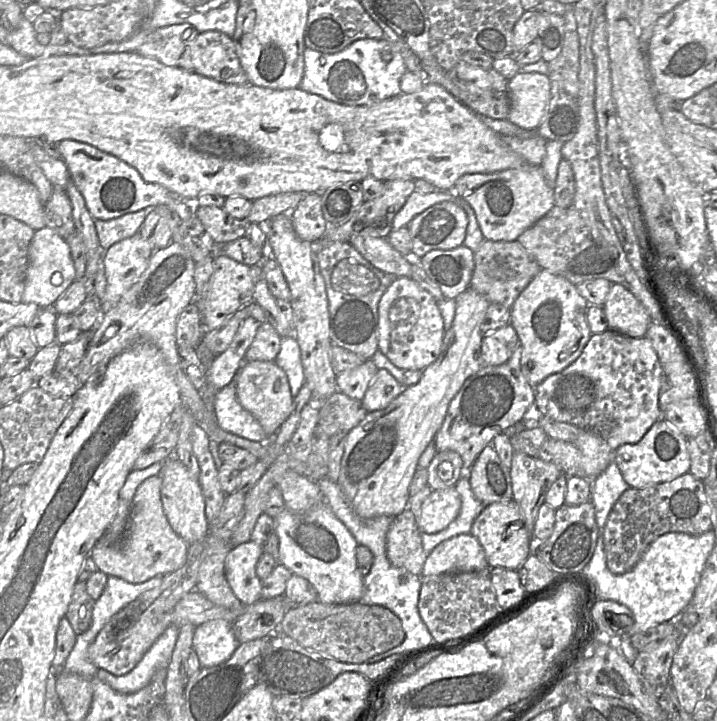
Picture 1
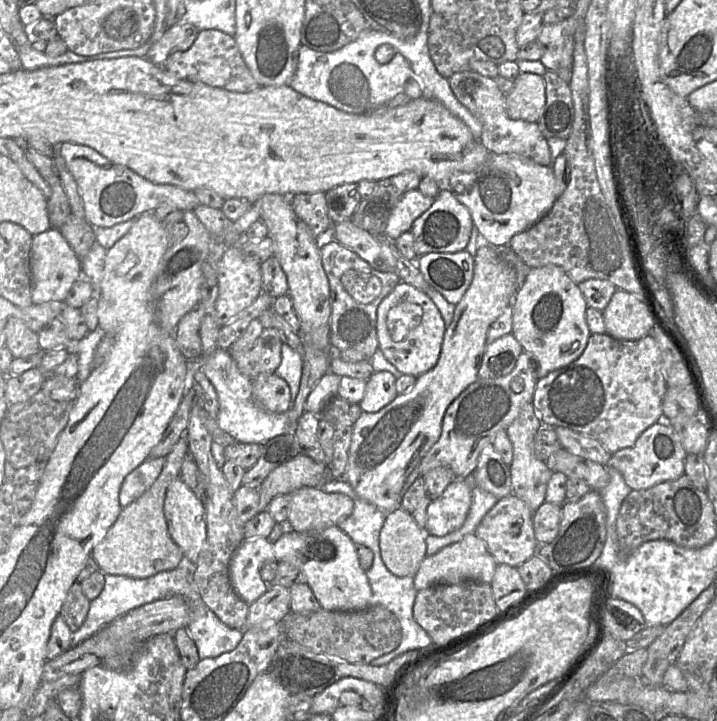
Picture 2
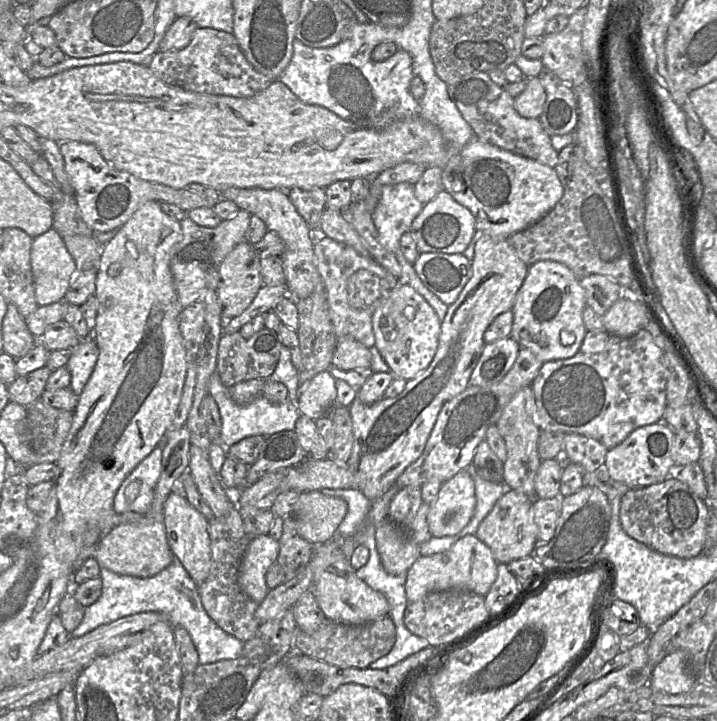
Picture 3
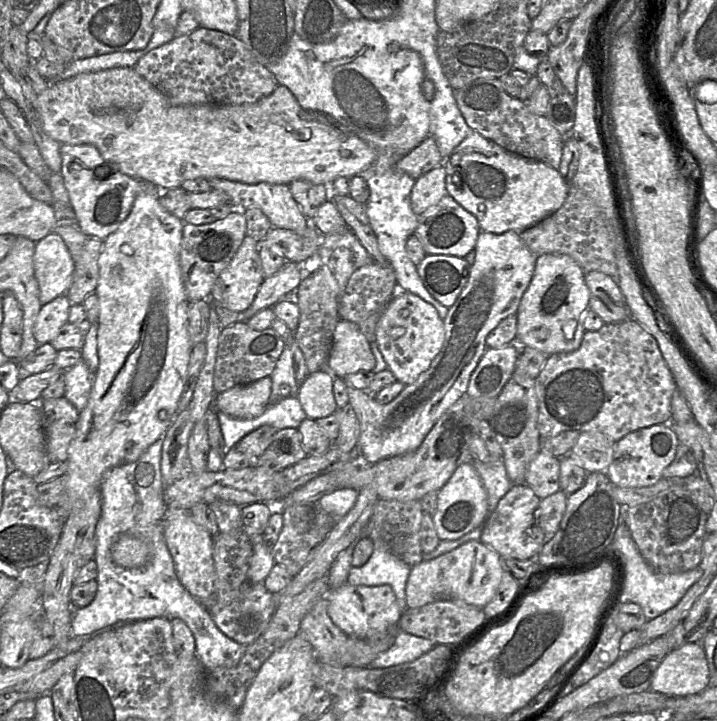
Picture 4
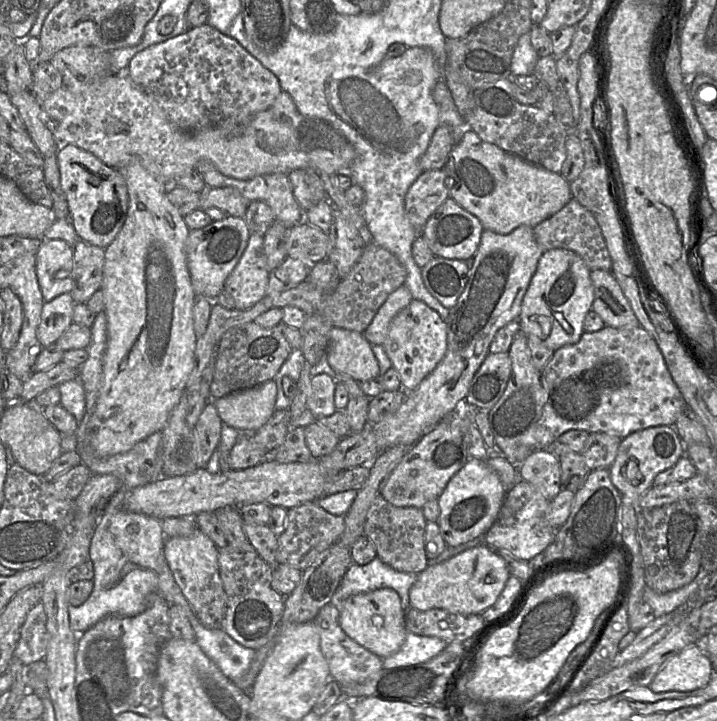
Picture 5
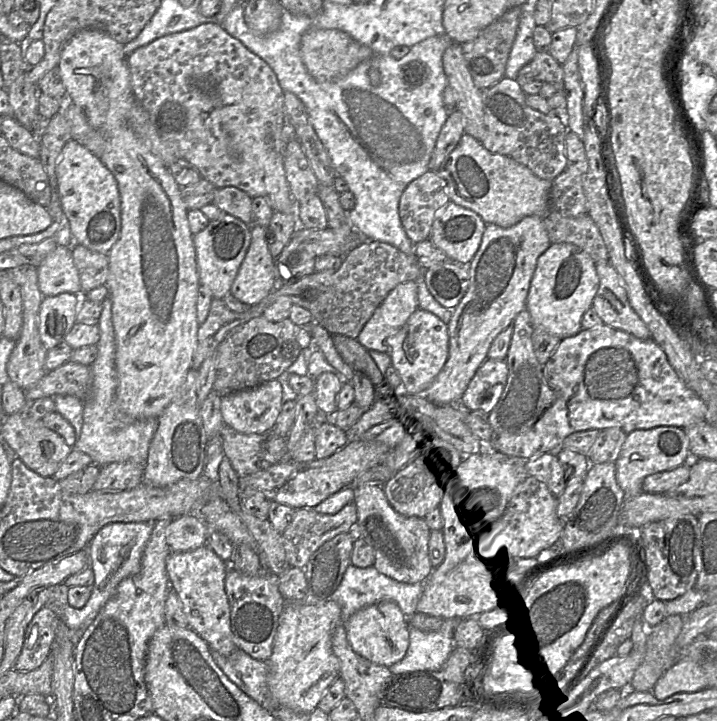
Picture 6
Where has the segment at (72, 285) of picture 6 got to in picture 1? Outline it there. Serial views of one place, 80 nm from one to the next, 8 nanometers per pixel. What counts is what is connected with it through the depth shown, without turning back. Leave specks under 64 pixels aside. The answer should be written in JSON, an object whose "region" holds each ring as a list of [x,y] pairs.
{"region":[[[47,226],[36,230],[29,246],[29,264],[22,302],[35,303],[40,308],[52,308],[54,302],[75,280],[74,263],[65,239]]]}

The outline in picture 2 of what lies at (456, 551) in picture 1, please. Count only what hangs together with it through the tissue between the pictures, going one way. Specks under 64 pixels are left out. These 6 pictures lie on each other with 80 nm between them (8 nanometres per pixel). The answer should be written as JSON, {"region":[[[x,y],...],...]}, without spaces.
{"region":[[[474,533],[467,534],[459,542],[442,548],[434,555],[426,556],[413,576],[414,587],[420,591],[439,584],[457,585],[464,582],[491,584],[497,565],[484,541]]]}

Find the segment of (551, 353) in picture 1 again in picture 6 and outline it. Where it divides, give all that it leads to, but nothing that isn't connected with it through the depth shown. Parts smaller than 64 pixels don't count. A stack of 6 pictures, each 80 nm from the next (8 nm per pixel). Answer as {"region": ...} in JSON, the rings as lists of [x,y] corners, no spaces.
{"region":[[[551,244],[538,258],[526,298],[526,309],[535,328],[541,328],[562,340],[582,330],[582,317],[592,307],[598,289],[596,263],[588,253],[574,244]]]}

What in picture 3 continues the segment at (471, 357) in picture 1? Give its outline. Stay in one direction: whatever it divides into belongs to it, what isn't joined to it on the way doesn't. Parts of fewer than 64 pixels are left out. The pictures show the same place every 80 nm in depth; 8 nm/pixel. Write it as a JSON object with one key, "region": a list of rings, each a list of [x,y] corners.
{"region":[[[482,235],[478,239],[475,245],[475,257],[471,263],[472,277],[458,299],[448,306],[441,324],[438,350],[430,366],[414,379],[407,381],[401,394],[393,398],[383,398],[372,405],[364,404],[357,396],[349,407],[353,422],[354,444],[348,466],[356,478],[358,490],[370,501],[388,492],[404,470],[421,456],[444,404],[469,386],[471,374],[485,346],[485,331],[499,315],[512,310],[529,270],[529,266],[519,258],[509,243],[509,239],[490,235]]]}

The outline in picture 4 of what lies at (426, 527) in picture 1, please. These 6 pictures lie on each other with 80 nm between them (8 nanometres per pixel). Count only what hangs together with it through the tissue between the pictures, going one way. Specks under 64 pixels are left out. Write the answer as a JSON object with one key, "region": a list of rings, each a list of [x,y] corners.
{"region":[[[472,462],[460,465],[438,491],[437,507],[431,517],[440,541],[457,540],[488,518],[487,493]]]}

